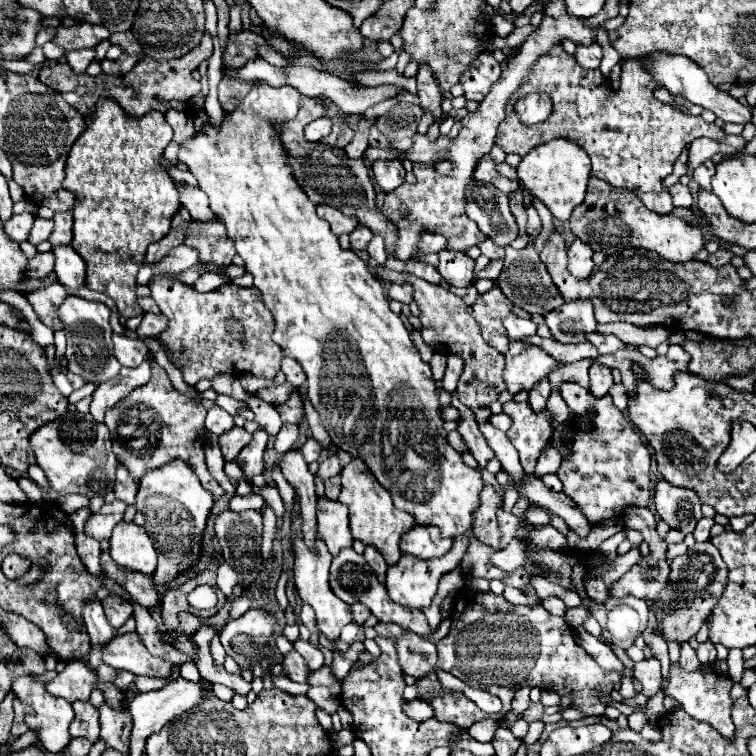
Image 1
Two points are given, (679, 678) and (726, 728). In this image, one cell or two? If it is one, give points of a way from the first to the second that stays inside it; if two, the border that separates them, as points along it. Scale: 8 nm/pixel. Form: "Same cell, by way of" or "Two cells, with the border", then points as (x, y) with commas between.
Same cell, by way of (705, 702)

